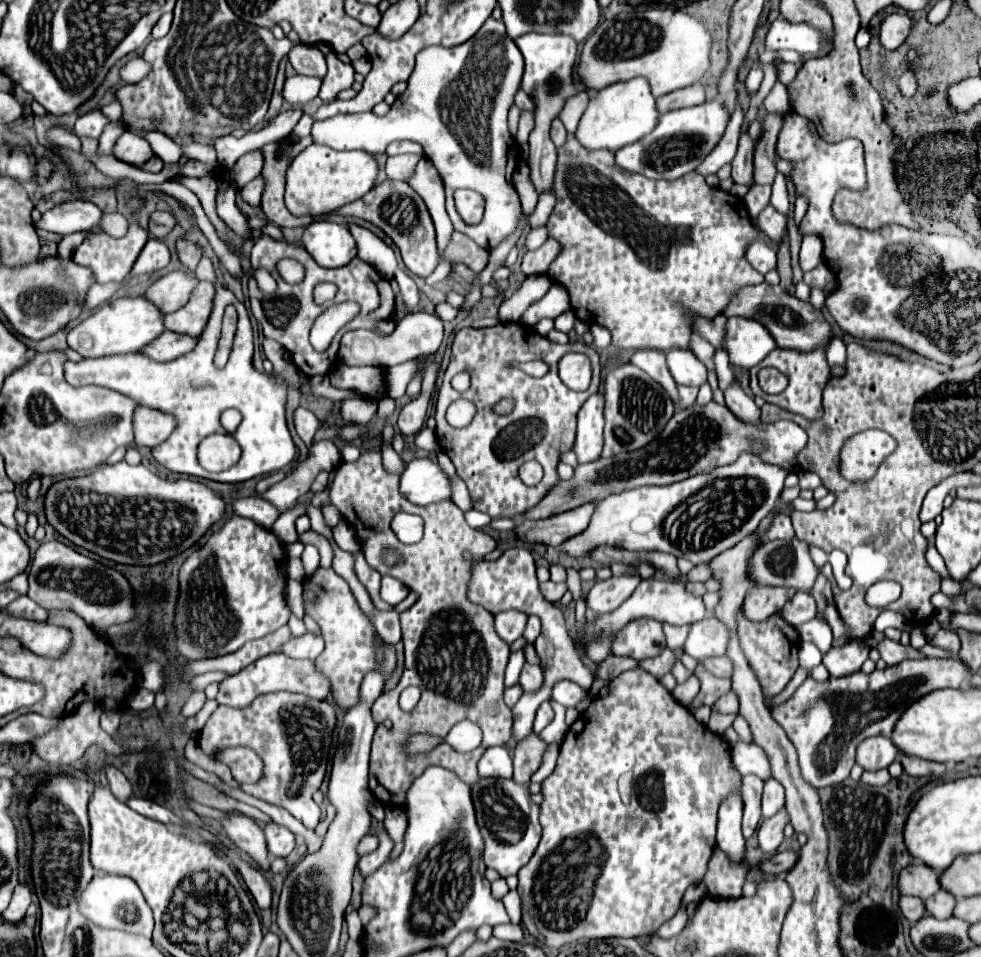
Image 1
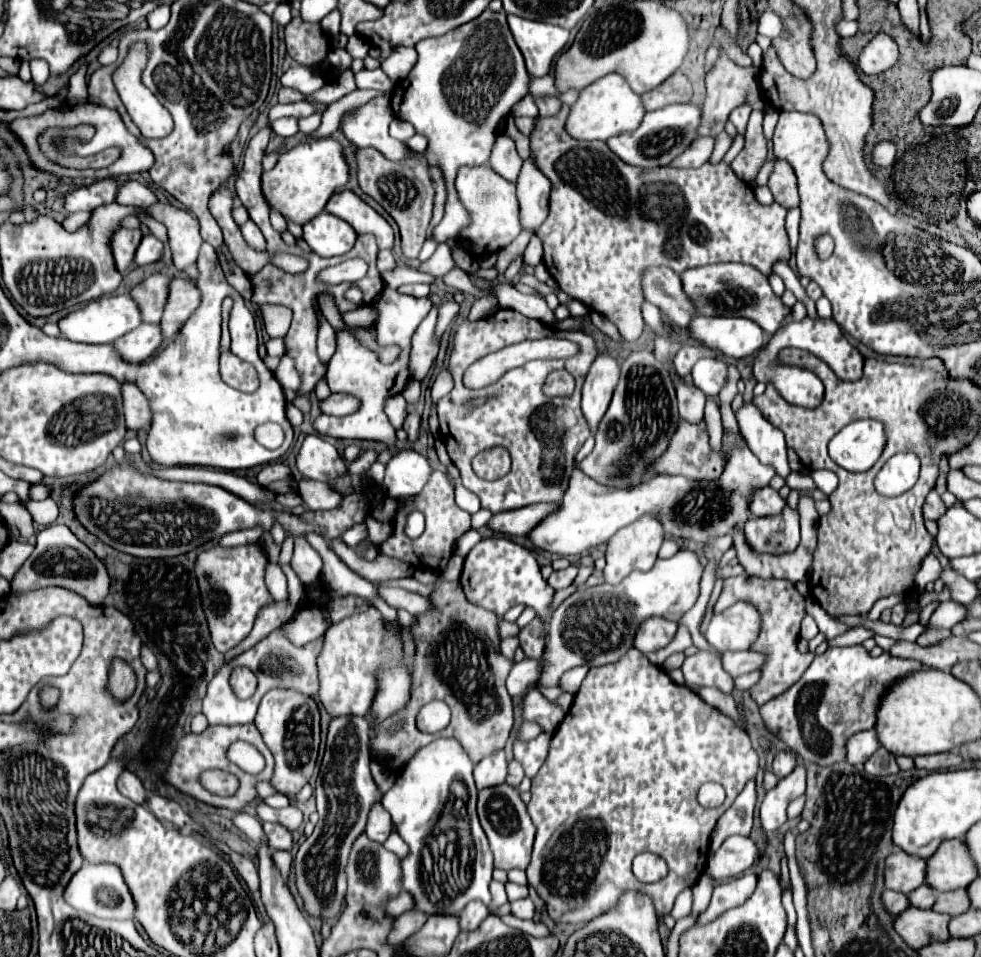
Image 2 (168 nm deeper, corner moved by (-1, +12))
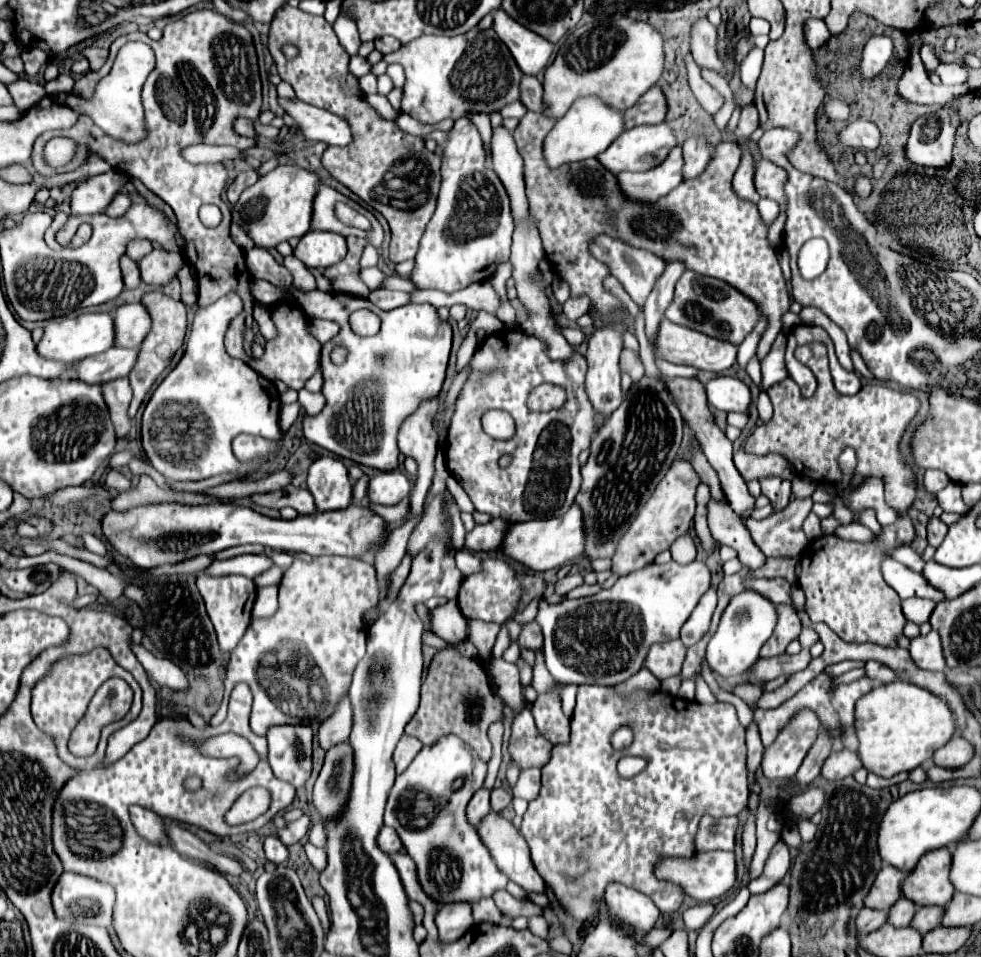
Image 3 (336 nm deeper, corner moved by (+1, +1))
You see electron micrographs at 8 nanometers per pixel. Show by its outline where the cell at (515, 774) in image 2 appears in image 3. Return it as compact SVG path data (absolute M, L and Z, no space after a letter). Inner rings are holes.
M497 787L497 789L491 791L491 809L495 813L501 813L509 803L511 803L511 795L505 789Z

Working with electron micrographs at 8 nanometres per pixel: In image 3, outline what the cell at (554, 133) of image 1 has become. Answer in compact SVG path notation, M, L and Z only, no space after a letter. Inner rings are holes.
M523 75L521 77L521 85L519 85L521 97L519 101L529 109L529 111L543 111L543 85L537 81L537 77L533 75Z

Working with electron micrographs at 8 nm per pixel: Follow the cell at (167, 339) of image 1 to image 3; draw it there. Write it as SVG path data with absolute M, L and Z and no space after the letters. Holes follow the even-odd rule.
M111 347L105 353L81 359L73 363L71 377L85 381L85 383L99 383L99 381L111 381L117 377L129 375L133 363L137 359L135 349L115 349Z

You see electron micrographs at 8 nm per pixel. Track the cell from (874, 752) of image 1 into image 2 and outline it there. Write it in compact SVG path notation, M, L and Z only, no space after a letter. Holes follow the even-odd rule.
M865 730L859 732L855 736L851 736L851 740L847 742L847 762L849 764L859 764L859 762L867 762L879 748L879 740L875 730Z

